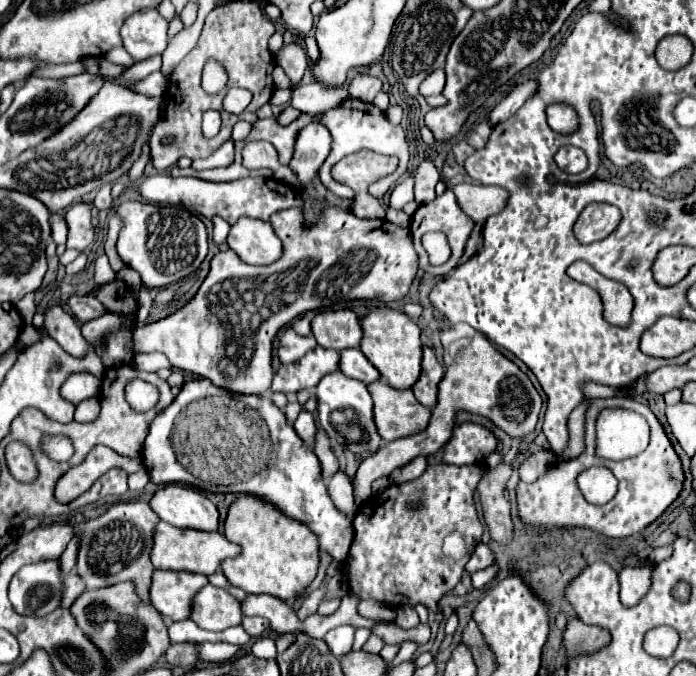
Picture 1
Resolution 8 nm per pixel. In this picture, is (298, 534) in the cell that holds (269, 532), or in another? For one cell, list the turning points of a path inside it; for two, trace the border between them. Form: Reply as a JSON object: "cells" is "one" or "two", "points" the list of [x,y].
{"cells":"one","points":[[295,532]]}

